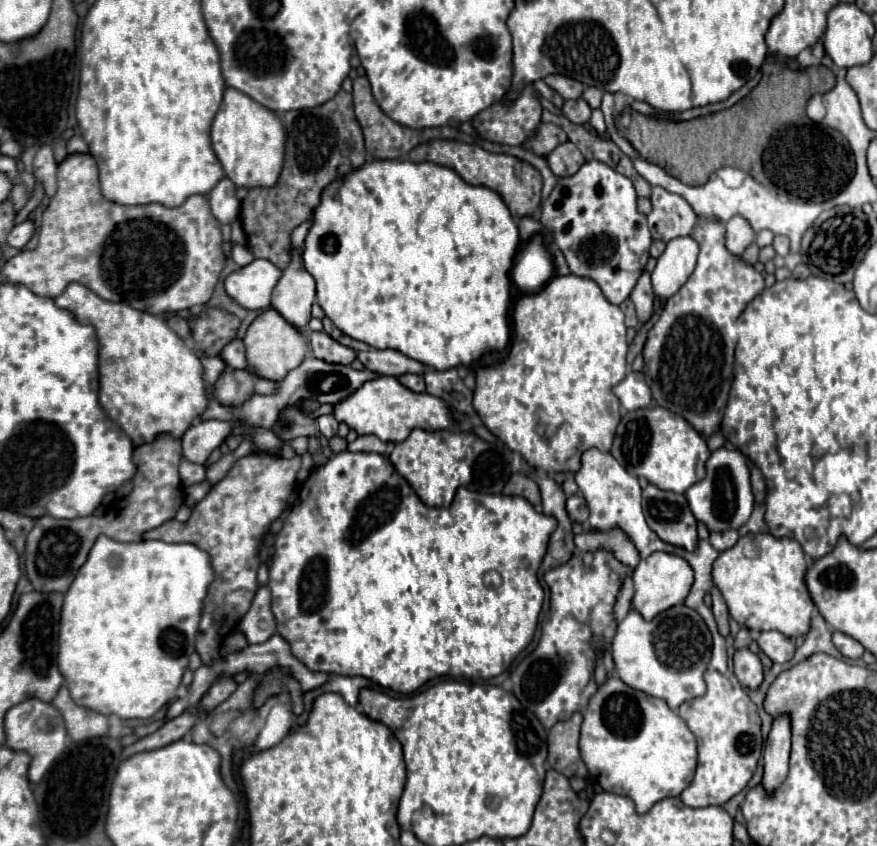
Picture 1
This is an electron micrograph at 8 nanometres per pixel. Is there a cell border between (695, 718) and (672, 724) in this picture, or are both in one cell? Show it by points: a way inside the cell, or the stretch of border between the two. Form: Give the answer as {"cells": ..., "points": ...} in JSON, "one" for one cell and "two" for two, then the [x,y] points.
{"cells":"two","points":[[676,710],[687,724],[687,727],[693,732],[693,735],[695,735],[698,753],[697,768],[693,781],[691,781],[691,784],[680,796]]}

